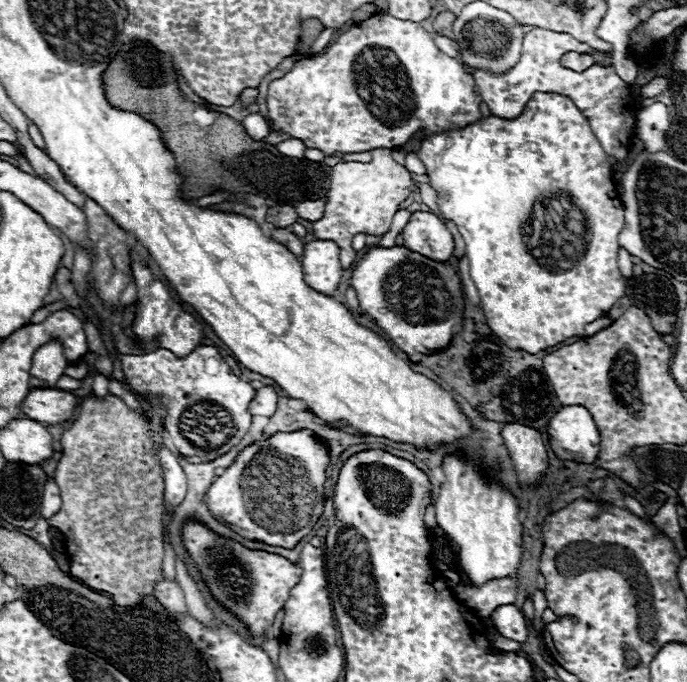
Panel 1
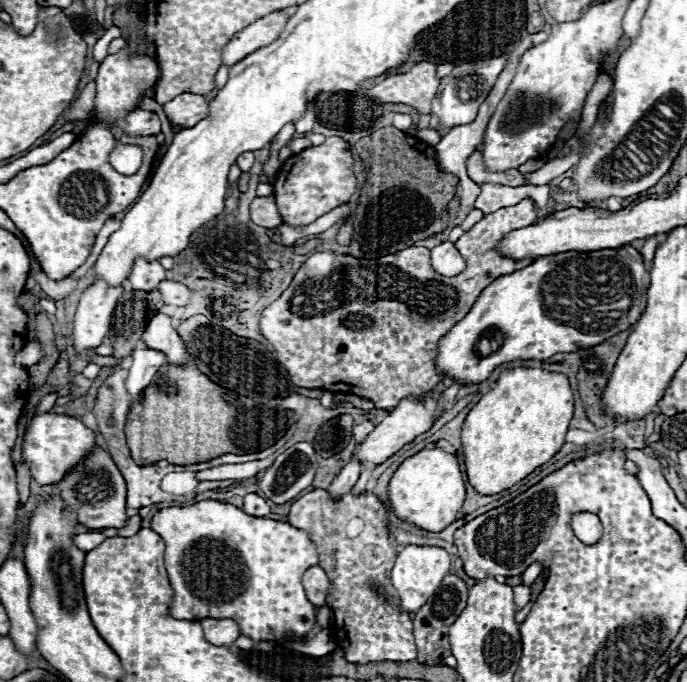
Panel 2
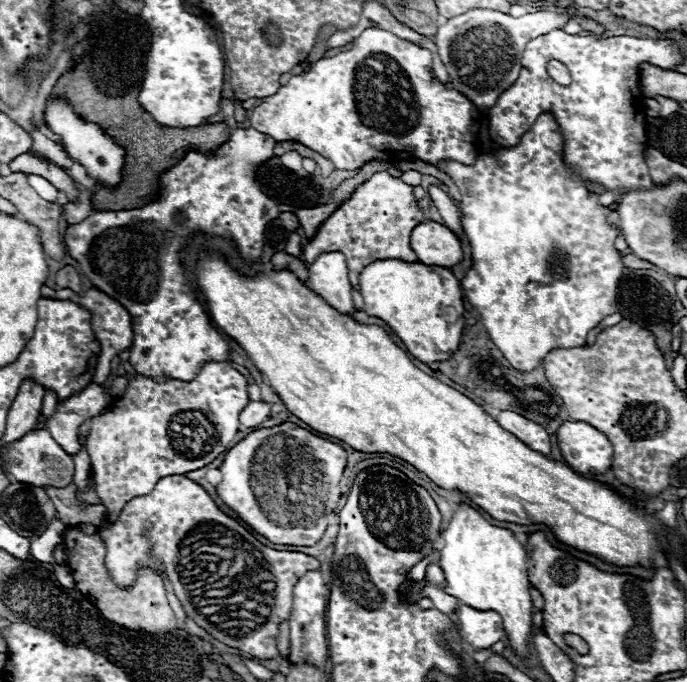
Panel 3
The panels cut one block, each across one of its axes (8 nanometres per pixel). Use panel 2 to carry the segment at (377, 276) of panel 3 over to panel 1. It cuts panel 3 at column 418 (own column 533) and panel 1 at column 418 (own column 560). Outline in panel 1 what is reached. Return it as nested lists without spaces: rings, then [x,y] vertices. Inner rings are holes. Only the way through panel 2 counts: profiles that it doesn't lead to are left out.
[[[392,246],[392,248],[372,248],[366,252],[354,266],[350,286],[356,290],[360,308],[364,314],[372,316],[376,326],[386,332],[386,336],[406,354],[434,354],[436,350],[442,350],[448,346],[448,342],[454,338],[456,332],[460,332],[464,322],[464,292],[462,282],[458,274],[446,262],[430,260],[418,252],[412,252],[404,246]]]

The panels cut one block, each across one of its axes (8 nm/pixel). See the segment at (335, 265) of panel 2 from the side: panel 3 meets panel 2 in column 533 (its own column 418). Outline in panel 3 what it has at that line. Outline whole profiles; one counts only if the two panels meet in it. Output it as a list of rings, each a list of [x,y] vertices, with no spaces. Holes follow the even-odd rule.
[[[376,172],[368,182],[360,184],[354,194],[320,226],[316,236],[306,242],[304,262],[310,266],[324,252],[342,252],[348,262],[352,286],[360,292],[360,272],[368,264],[388,258],[400,258],[404,262],[418,260],[410,248],[410,232],[424,220],[424,210],[418,206],[414,188],[386,172]]]

